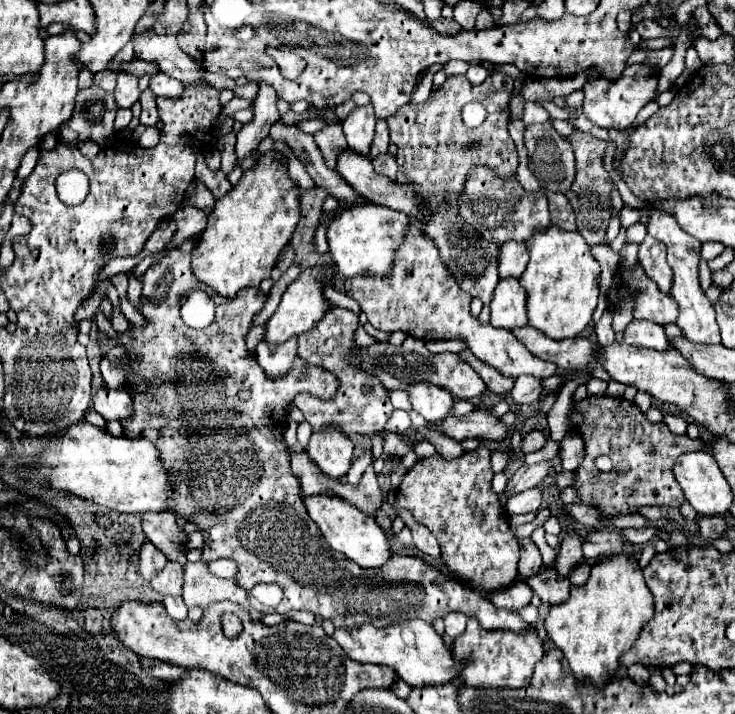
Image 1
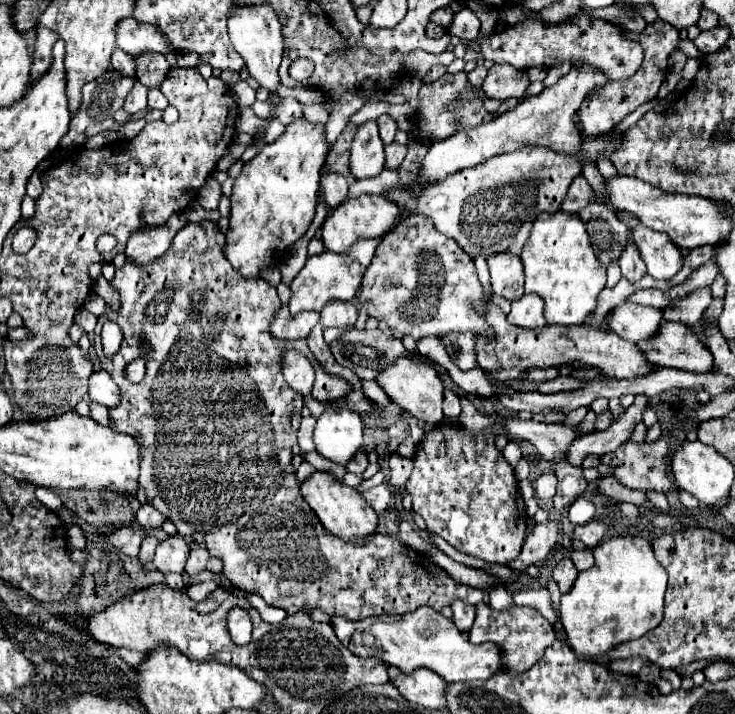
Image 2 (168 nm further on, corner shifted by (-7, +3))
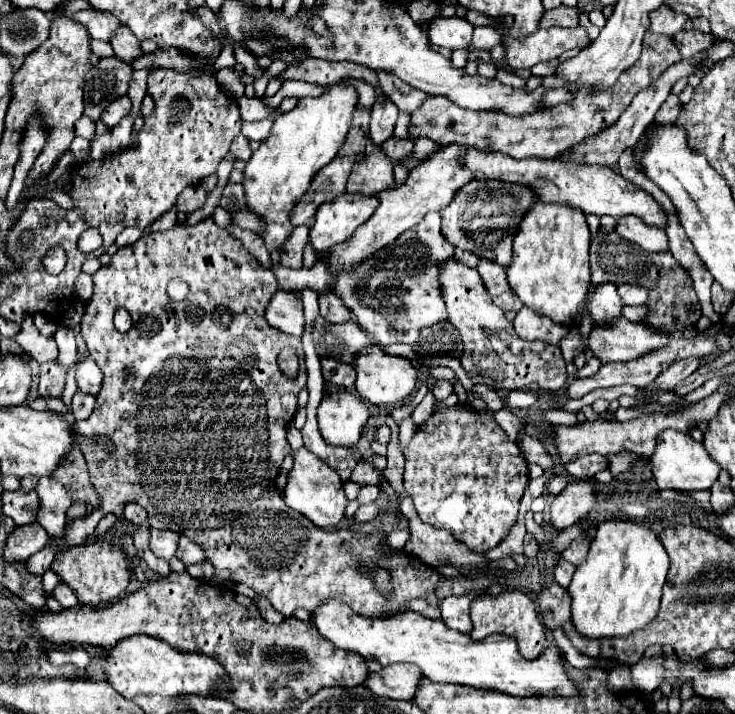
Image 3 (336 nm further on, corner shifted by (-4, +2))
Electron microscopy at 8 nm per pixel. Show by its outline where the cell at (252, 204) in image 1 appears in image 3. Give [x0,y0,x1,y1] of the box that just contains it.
[242,83,356,251]

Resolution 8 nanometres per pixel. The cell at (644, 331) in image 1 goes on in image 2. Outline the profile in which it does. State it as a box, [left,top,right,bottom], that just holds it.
[607,302,663,344]

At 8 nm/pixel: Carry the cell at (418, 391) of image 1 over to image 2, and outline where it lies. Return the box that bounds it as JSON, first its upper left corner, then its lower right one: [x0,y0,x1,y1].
[377,356,443,424]

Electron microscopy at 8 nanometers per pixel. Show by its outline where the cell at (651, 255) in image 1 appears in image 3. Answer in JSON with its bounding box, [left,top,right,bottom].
[614,217,668,251]

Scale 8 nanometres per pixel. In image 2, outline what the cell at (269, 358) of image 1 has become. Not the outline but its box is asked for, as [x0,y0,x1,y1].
[271,306,319,338]

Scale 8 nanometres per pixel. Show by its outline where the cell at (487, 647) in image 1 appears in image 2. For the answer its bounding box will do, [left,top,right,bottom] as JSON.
[469,602,555,674]

